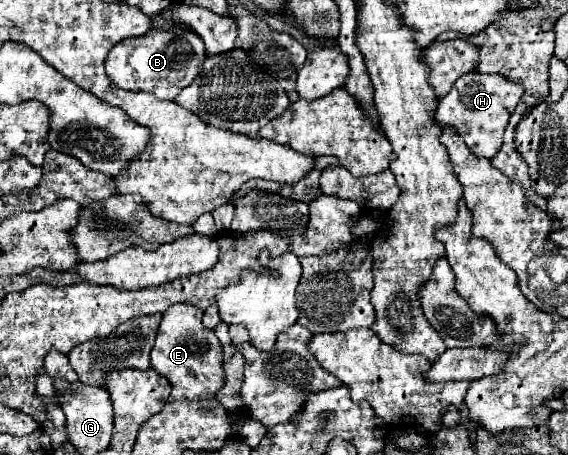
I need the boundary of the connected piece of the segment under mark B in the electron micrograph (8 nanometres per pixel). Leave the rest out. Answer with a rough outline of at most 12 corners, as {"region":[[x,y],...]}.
{"region":[[193,30],[121,40],[105,72],[123,90],[173,100],[205,58]]}

